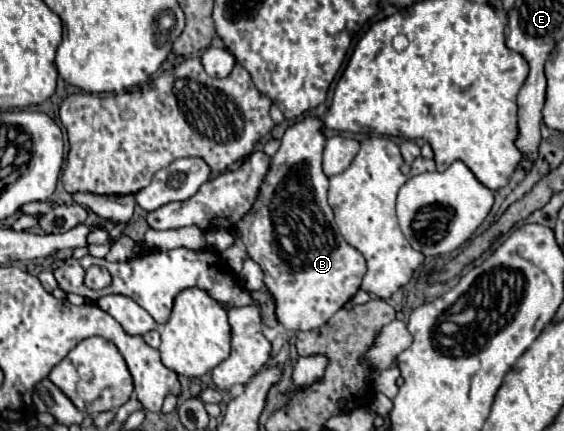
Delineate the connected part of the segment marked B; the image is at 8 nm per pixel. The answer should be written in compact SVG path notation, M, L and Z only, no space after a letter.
M305 117L303 121L289 127L281 139L279 151L271 159L271 167L259 189L257 201L253 203L251 211L233 225L237 237L247 247L249 257L255 263L259 263L259 267L265 273L265 285L277 303L279 323L285 329L293 329L293 331L309 331L327 323L329 317L335 315L359 291L361 281L367 273L365 257L343 239L337 223L317 221L315 227L307 229L305 219L313 219L313 215L333 215L327 203L329 179L321 167L323 145L325 145L325 137L321 133L319 119Z

